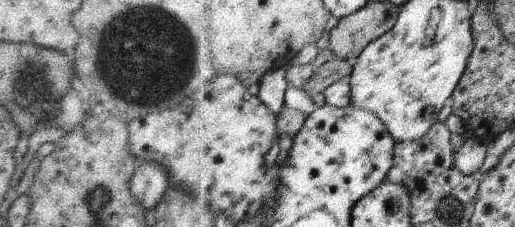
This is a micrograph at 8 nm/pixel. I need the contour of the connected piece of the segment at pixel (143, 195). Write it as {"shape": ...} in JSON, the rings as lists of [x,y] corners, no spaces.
{"shape":[[[137,162],[129,190],[140,206],[146,211],[154,209],[167,199],[168,188],[167,171],[164,167],[152,162]]]}

